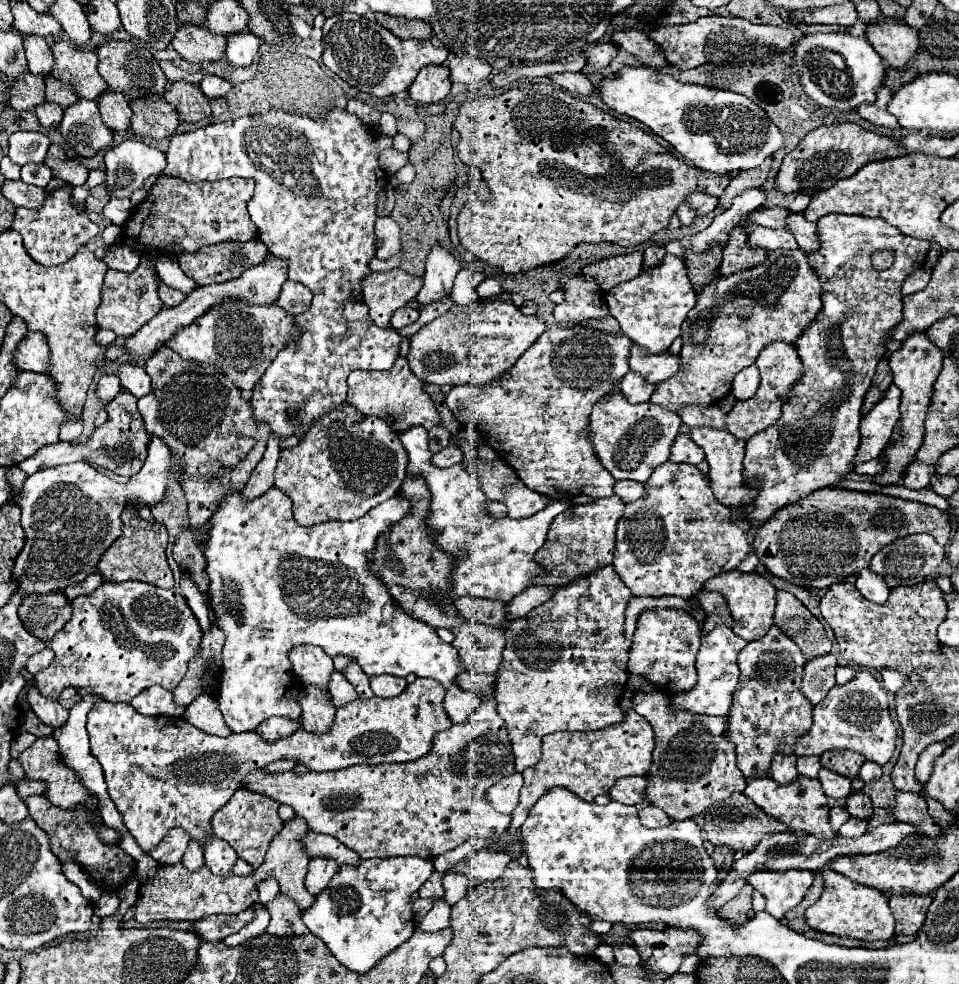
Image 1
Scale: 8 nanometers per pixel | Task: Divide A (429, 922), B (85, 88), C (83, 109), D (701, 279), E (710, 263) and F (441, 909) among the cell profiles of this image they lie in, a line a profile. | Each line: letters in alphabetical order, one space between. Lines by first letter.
A F
B
C
D E

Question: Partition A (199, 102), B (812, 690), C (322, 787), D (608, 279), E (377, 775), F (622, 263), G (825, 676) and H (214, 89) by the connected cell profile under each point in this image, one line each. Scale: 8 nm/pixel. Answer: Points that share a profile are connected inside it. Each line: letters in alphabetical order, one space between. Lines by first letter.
A
B G
C E
D F
H

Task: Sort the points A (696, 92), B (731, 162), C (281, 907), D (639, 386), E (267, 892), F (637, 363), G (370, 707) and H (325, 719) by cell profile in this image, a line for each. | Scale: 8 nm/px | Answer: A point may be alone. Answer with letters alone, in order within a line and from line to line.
A B
C
D
E
F
G
H

